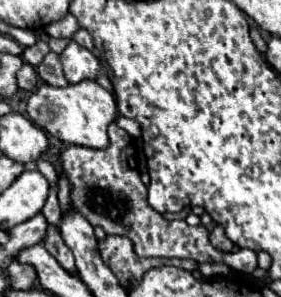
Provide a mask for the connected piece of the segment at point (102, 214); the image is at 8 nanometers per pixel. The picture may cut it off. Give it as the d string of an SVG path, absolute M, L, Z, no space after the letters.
M111 124L109 128L109 148L93 150L83 146L67 146L61 154L63 172L71 180L71 202L93 226L101 226L107 234L129 236L135 244L139 256L163 256L163 258L191 258L201 262L223 262L237 272L251 274L257 268L257 254L253 250L237 250L233 254L219 252L209 242L209 230L205 226L189 226L183 220L167 222L157 210L147 202L147 186L137 170L135 148L131 136Z

